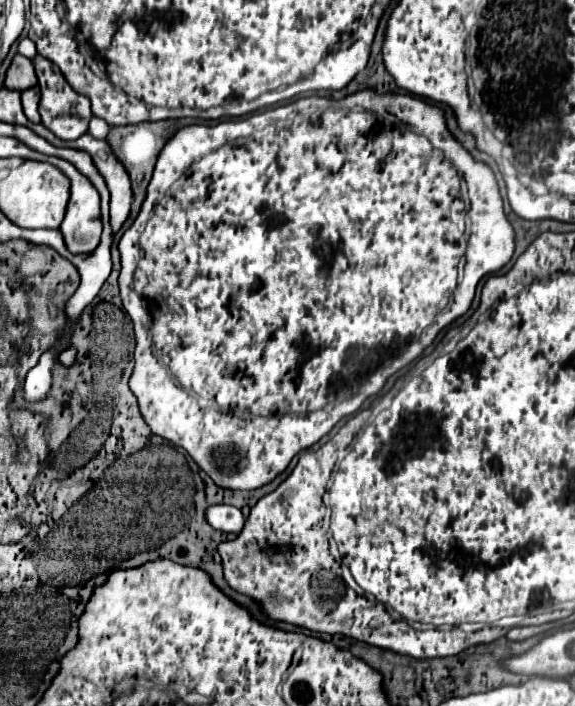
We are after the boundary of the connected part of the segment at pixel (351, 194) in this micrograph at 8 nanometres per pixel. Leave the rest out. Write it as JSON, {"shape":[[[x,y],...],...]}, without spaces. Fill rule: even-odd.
{"shape":[[[363,89],[339,101],[325,97],[305,97],[281,107],[253,113],[247,119],[183,127],[161,149],[143,205],[147,207],[149,215],[139,215],[119,241],[121,301],[123,309],[129,313],[135,325],[137,339],[135,369],[129,379],[129,389],[137,397],[139,411],[155,435],[183,447],[193,457],[193,461],[215,481],[217,487],[233,491],[251,491],[271,483],[287,469],[299,451],[309,449],[343,417],[359,411],[363,401],[379,393],[391,375],[413,363],[425,351],[425,347],[435,341],[443,327],[469,311],[475,297],[475,287],[481,277],[507,265],[515,251],[515,231],[505,217],[493,171],[485,163],[476,161],[449,133],[445,113],[418,97],[377,93],[375,89]],[[461,180],[467,183],[467,194],[469,192],[462,198],[459,191]],[[459,217],[465,219],[466,227],[457,221]],[[465,240],[467,260],[465,255],[461,257],[461,245]]]}

